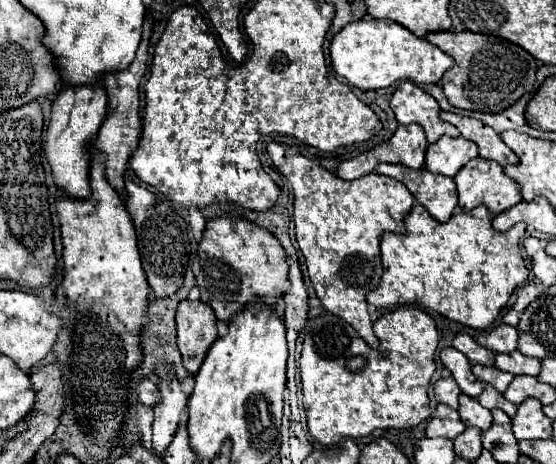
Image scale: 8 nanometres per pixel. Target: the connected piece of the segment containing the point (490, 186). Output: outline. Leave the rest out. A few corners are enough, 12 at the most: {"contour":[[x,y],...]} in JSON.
{"contour":[[480,156],[454,176],[462,210],[500,214],[522,200],[504,168]]}

